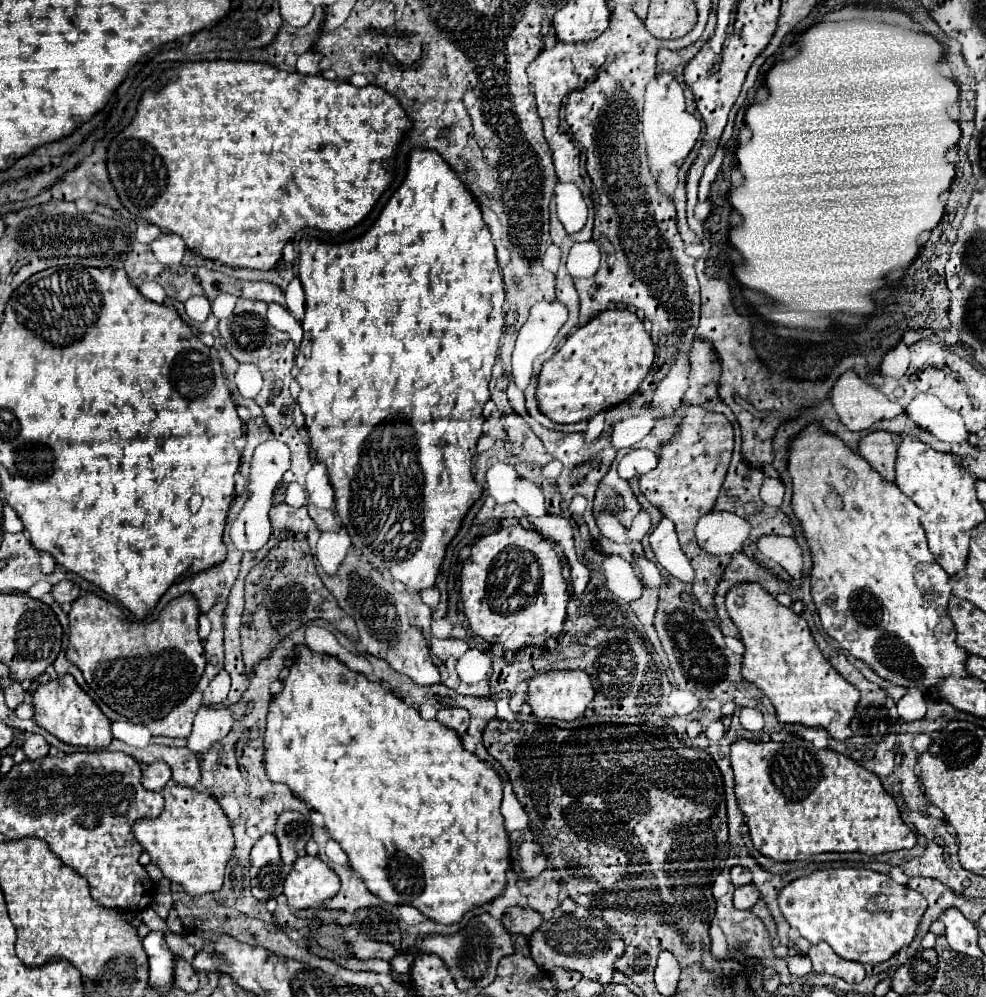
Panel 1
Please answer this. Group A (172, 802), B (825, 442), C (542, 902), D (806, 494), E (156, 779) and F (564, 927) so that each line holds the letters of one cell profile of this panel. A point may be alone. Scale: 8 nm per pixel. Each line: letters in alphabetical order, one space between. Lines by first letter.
A
B D
C
E
F

